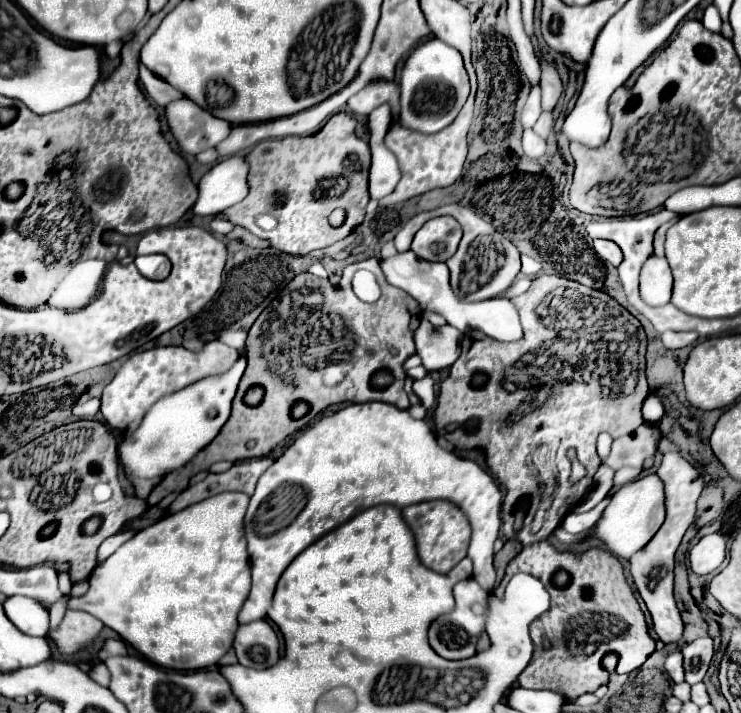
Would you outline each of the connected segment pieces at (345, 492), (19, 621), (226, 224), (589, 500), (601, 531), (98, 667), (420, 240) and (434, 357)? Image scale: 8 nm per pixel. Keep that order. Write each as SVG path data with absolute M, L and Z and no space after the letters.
M365 402L365 404L349 404L341 408L333 416L317 420L313 426L301 432L301 436L277 458L259 478L255 494L251 496L249 510L245 516L245 532L249 542L251 556L251 594L239 612L239 624L247 624L251 620L261 620L267 616L271 606L277 580L283 570L293 562L297 554L301 554L315 540L335 530L337 526L351 520L355 514L377 506L377 504L393 504L397 508L405 508L425 500L451 500L457 504L469 518L473 536L469 544L469 558L473 560L473 578L487 590L493 590L495 570L493 570L493 544L501 530L501 492L493 478L479 468L471 460L463 460L453 452L443 450L433 430L425 420L415 420L407 410L399 410L393 404L385 402Z
M11 596L3 602L7 618L24 634L46 637L49 631L49 611L38 600L26 596Z
M217 216L217 218L211 220L211 230L217 232L217 234L229 234L233 228L235 228L235 224L231 224L227 218Z
M601 464L595 474L595 488L589 494L585 494L585 498L577 504L575 512L587 512L595 508L609 494L611 488L613 488L613 470L607 464Z
M649 474L649 476L643 476L639 480L633 480L633 482L625 484L625 486L621 486L611 496L611 502L605 508L603 516L591 528L579 532L579 534L571 534L563 526L559 526L553 532L553 536L563 546L573 546L573 544L583 542L587 538L597 538L597 540L601 540L609 548L609 552L613 556L629 560L639 548L643 548L643 544L647 544L651 540L651 536L663 524L663 520L665 520L665 504L663 502L665 502L663 482L661 482L661 478L657 474Z
M98 662L96 665L93 665L87 674L89 674L91 680L95 680L95 682L101 686L108 687L110 684L111 675L107 666L103 662Z
M451 216L431 218L427 220L421 230L415 234L411 250L429 262L447 262L459 246L461 240L461 226Z
M421 320L415 330L415 348L427 370L441 370L451 366L459 358L461 332L451 326L433 326L427 320Z

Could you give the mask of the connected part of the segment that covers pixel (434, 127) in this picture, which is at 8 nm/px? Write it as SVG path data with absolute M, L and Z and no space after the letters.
M437 38L415 46L401 70L401 110L403 126L417 132L439 132L451 124L469 96L469 78L461 54Z

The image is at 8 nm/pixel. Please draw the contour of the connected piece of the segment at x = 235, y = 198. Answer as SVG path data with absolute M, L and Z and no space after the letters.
M231 156L213 166L199 180L199 198L193 212L199 216L217 216L241 202L249 192L247 174L249 164L245 156Z

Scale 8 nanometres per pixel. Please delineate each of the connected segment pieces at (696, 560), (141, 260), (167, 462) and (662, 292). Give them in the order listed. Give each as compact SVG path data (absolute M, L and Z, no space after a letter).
M709 534L701 538L689 552L691 570L695 574L709 574L725 560L725 538L723 534Z
M147 254L147 256L137 256L135 266L139 272L149 278L149 280L165 280L171 272L171 262L163 254Z
M235 366L223 374L207 376L195 384L177 390L159 400L143 418L141 426L131 438L123 438L119 446L121 464L139 478L157 478L187 464L201 448L205 448L221 430L231 414L231 400L237 392L241 376L235 374Z
M651 256L641 268L641 298L649 306L665 306L671 298L673 278L665 258Z

